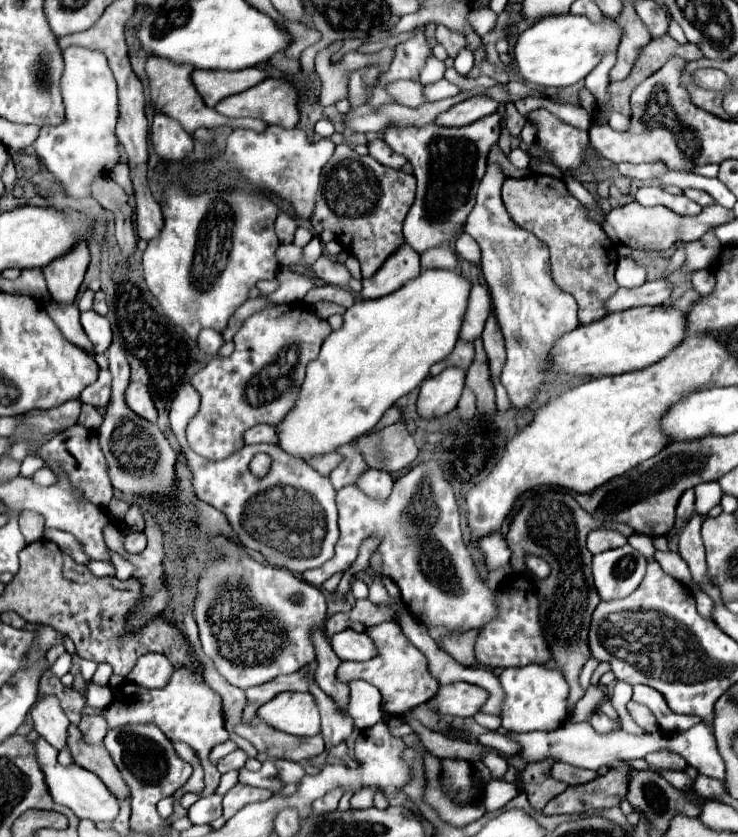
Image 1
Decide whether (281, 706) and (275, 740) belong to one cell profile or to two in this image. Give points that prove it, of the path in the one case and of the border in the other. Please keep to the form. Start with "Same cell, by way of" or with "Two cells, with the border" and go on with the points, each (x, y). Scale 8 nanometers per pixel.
Two cells, with the border (258, 720), (262, 720), (263, 724), (291, 736), (302, 738), (321, 734)

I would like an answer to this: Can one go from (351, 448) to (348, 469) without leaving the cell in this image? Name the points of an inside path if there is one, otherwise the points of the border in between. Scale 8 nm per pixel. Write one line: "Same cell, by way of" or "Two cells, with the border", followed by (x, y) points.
Same cell, by way of (356, 460)

